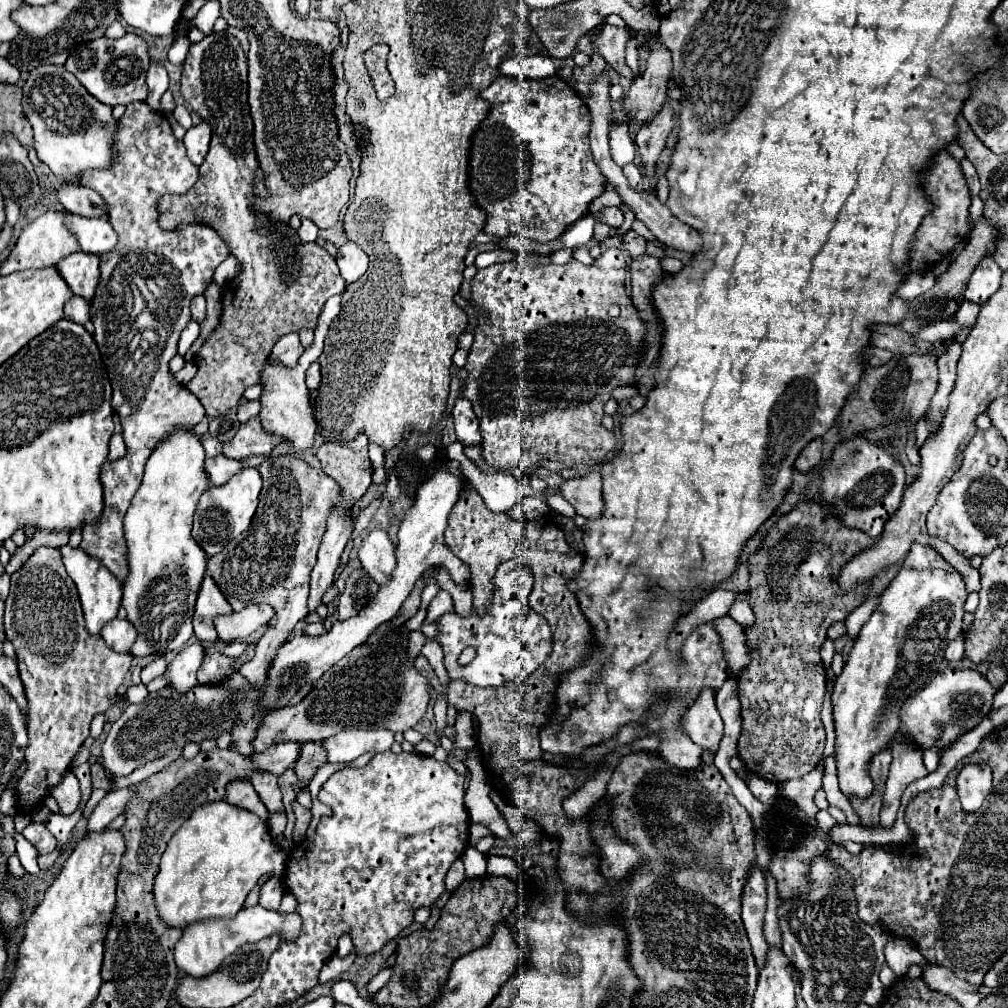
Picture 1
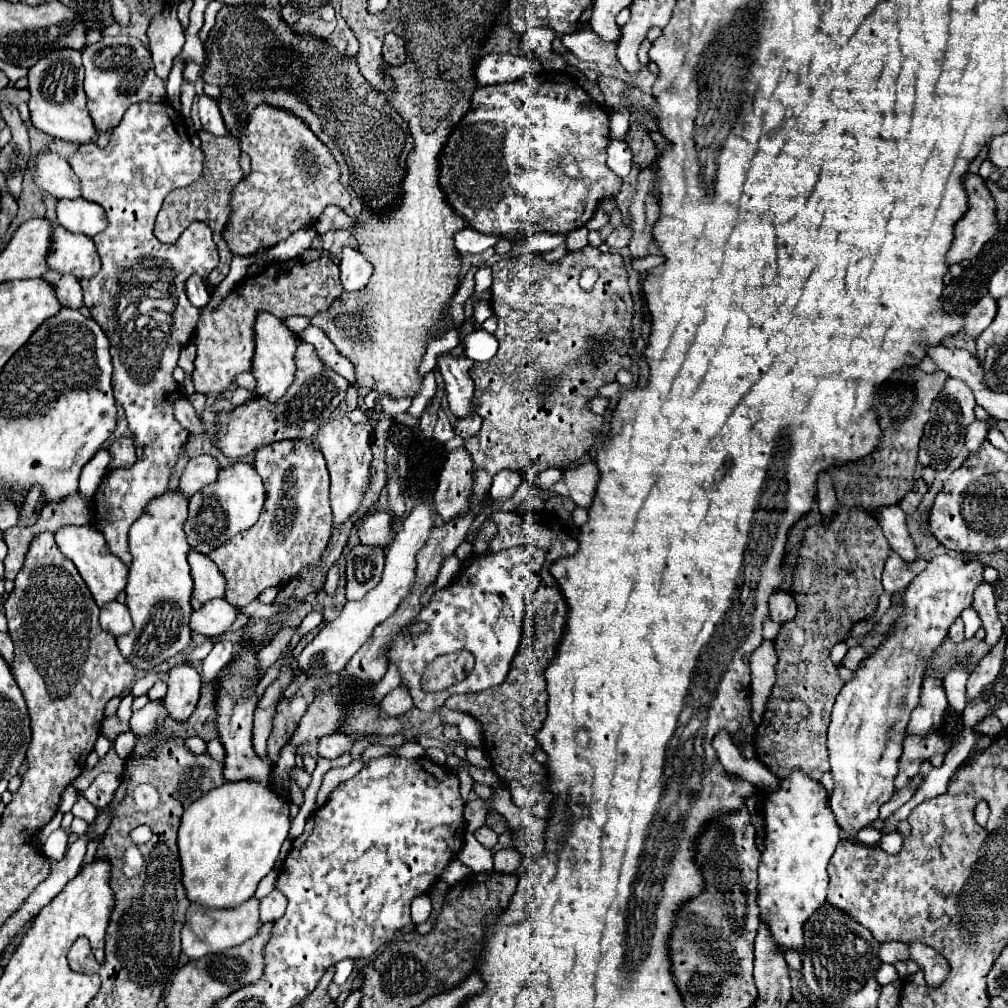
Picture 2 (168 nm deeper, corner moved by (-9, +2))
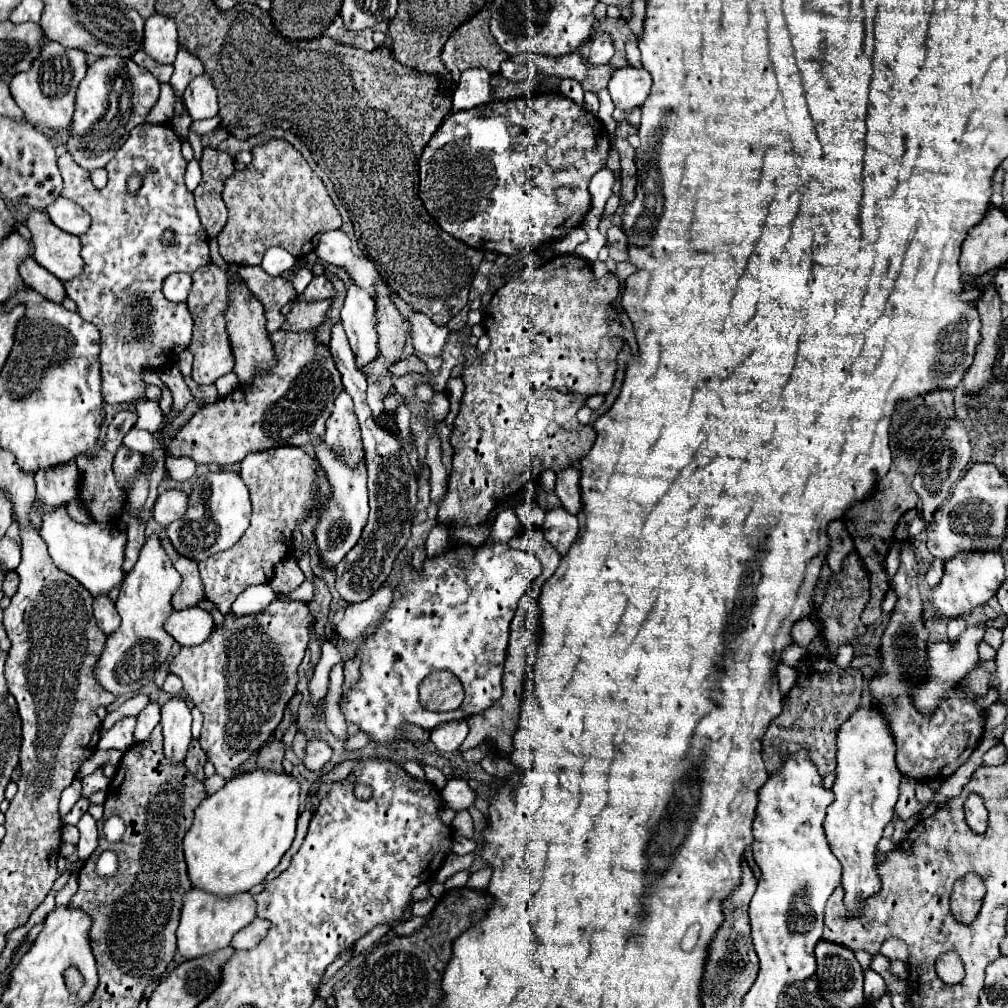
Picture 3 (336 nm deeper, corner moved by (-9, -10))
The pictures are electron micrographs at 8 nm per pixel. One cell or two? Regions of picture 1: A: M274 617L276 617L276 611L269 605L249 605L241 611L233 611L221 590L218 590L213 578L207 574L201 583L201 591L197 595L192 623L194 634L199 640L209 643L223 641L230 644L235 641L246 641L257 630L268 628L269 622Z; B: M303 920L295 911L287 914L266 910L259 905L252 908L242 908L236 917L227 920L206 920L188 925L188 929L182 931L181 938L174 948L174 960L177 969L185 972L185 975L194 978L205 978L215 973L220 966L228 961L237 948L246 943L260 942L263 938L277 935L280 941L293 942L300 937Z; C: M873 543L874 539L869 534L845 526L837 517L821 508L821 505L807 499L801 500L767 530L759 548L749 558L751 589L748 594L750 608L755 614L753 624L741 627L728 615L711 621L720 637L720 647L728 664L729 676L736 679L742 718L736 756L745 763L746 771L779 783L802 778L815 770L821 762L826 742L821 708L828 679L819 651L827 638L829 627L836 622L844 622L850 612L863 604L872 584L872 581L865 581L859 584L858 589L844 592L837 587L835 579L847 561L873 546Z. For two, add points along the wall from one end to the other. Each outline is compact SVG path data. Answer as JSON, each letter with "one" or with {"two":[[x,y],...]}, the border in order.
{"A":{"two":[[234,611],[221,614],[213,623],[220,640]]},"B":"one","C":{"two":[[742,627],[743,642],[747,651],[748,661],[735,678]]}}

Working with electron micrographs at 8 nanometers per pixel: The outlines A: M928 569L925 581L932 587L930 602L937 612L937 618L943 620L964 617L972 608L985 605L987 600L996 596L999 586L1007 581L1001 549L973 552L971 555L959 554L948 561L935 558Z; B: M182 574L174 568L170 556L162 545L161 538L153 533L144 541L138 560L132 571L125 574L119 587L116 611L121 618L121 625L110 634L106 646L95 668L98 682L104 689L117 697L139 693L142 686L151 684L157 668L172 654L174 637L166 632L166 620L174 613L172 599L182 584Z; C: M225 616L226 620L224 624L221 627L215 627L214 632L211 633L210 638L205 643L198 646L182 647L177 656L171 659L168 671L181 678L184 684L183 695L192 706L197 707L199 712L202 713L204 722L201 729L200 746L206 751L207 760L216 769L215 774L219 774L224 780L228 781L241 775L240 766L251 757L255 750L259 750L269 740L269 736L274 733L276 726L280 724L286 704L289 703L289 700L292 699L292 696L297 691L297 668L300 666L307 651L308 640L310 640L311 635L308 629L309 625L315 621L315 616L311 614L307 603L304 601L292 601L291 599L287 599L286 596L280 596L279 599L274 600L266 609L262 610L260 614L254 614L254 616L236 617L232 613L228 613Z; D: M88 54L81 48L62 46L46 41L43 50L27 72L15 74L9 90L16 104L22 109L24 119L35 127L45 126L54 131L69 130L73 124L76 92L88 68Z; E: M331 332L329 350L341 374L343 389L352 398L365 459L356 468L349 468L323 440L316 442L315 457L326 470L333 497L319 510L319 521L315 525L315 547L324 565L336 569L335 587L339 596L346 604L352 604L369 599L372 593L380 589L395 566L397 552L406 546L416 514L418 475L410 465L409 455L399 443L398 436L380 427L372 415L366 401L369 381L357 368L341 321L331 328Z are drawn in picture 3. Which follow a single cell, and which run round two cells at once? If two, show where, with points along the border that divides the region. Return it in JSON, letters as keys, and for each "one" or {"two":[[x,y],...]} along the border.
{"A":{"two":[[944,561],[943,574],[939,582],[932,587]]},"B":"one","C":"one","D":"one","E":{"two":[[364,460],[369,509],[367,520],[357,542],[339,560],[335,567]]}}

